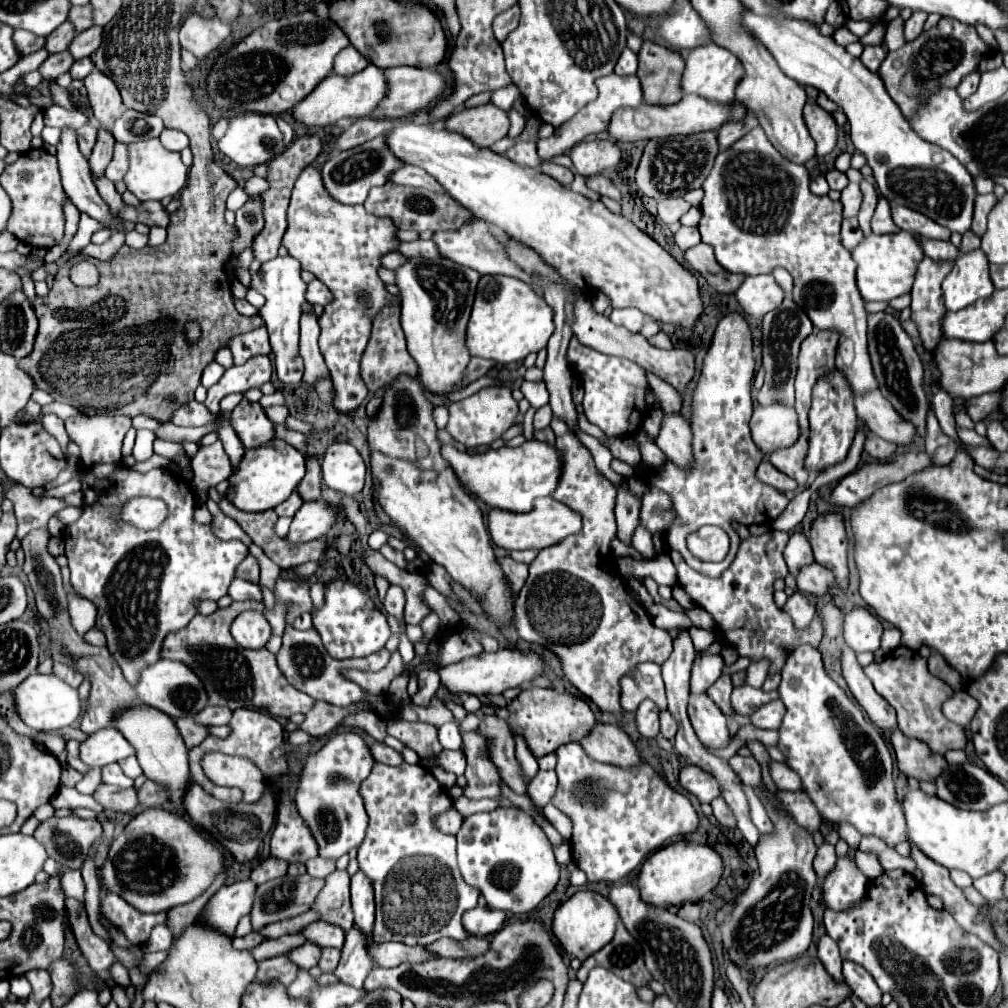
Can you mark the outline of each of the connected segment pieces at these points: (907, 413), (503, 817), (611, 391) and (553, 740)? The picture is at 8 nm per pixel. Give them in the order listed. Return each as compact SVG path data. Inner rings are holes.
M877 312L877 314L869 314L867 318L869 318L869 332L867 332L869 356L871 356L875 378L879 382L879 390L893 404L897 414L903 420L911 422L917 434L925 438L927 434L925 416L929 410L929 402L923 386L923 364L915 352L915 344L891 314Z
M497 808L465 818L457 832L457 856L467 884L477 886L491 908L513 914L535 910L559 880L559 864L545 832L519 808Z
M571 340L567 360L573 366L575 380L579 380L585 390L583 410L587 420L597 424L607 436L625 438L637 432L647 414L645 396L651 390L645 380L645 370L627 358L607 356L589 346L583 346L579 340Z
M537 686L527 688L513 702L509 702L507 708L509 712L513 712L513 728L517 728L521 736L525 736L531 752L537 758L555 752L563 744L583 740L585 736L589 736L589 732L595 726L595 714L591 712L589 704L581 696L569 694L569 692L561 694L561 692L555 692L549 688L537 688Z

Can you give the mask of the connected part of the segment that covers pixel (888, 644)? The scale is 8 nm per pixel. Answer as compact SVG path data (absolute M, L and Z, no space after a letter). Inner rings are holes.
M887 628L883 632L883 638L881 638L881 650L883 652L891 652L891 650L895 650L899 646L899 642L901 642L901 630Z

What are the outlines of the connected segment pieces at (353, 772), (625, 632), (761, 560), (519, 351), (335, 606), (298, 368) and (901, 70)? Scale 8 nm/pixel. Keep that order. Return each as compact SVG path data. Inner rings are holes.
M355 732L337 734L335 738L331 738L331 744L325 744L315 756L309 758L309 762L299 778L295 802L297 802L297 810L301 810L303 820L309 824L309 828L313 828L313 836L319 844L321 858L337 860L343 854L347 854L351 848L359 848L361 842L365 840L369 820L367 820L367 812L363 808L363 800L359 796L359 784L369 776L371 768L373 768L373 758L369 754L369 748L367 748L365 740Z
M553 416L551 428L557 436L557 448L565 452L565 476L561 476L561 484L557 486L557 492L553 492L555 500L561 500L569 508L581 512L583 516L583 528L577 536L569 536L569 540L563 540L561 544L555 544L553 548L545 548L537 554L537 558L529 564L529 578L515 598L515 618L513 628L521 640L537 642L549 650L553 650L561 664L565 676L575 684L575 688L587 696L591 702L595 702L603 712L611 712L613 716L623 714L621 708L621 678L633 672L641 662L653 662L663 666L663 662L671 656L673 644L665 630L653 626L649 614L633 596L629 596L625 588L625 580L621 574L617 574L607 562L605 556L609 552L609 542L615 538L615 496L617 490L613 484L597 470L591 452L581 444L581 440L569 430L569 426Z
M769 530L759 538L751 536L749 540L743 540L737 552L737 560L733 560L731 568L725 570L719 578L701 576L697 570L687 566L685 560L677 556L677 552L669 554L677 568L679 586L699 608L707 610L713 616L717 630L721 632L725 642L731 642L739 656L745 656L751 662L759 662L763 658L769 660L767 676L779 674L795 648L803 644L817 648L823 638L823 620L819 614L815 614L805 630L797 630L791 616L773 600L773 582L787 576L787 564L783 560L787 540L789 534L777 530Z
M481 276L473 312L465 332L469 356L493 360L497 364L521 362L531 352L547 346L553 334L553 310L539 298L529 284L509 276Z
M333 580L325 586L325 604L313 612L313 626L319 632L327 652L333 658L369 656L385 646L391 636L385 614L373 604L373 600L353 582Z
M277 256L275 260L261 264L259 272L251 276L251 288L255 288L267 298L259 316L265 320L265 326L269 332L277 376L285 384L297 384L303 378L303 358L297 346L299 346L299 318L301 318L301 308L305 304L307 284L301 280L299 272L301 268L297 260L293 260L291 256L285 256L285 258Z
M941 18L939 24L931 30L921 32L919 38L913 42L907 42L901 50L897 50L889 62L889 58L883 62L883 68L879 68L879 76L885 82L887 92L897 102L905 118L915 116L919 104L937 94L941 88L957 88L959 82L977 70L979 62L989 54L989 48L983 44L983 40L977 36L975 28L969 24L963 24L953 18Z

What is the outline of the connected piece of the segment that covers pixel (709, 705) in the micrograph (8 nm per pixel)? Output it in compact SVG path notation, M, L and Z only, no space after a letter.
M693 696L689 698L689 720L697 732L697 738L709 750L723 750L731 742L731 734L727 730L727 718L723 712L709 700L709 696Z

